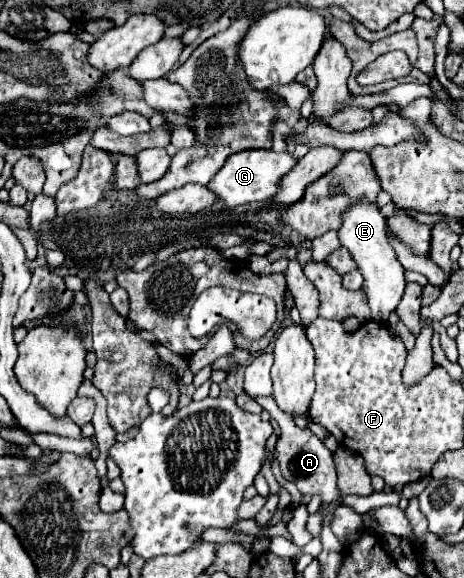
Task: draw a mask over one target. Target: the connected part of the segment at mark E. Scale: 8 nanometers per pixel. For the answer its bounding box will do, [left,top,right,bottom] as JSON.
[339,200,405,320]

